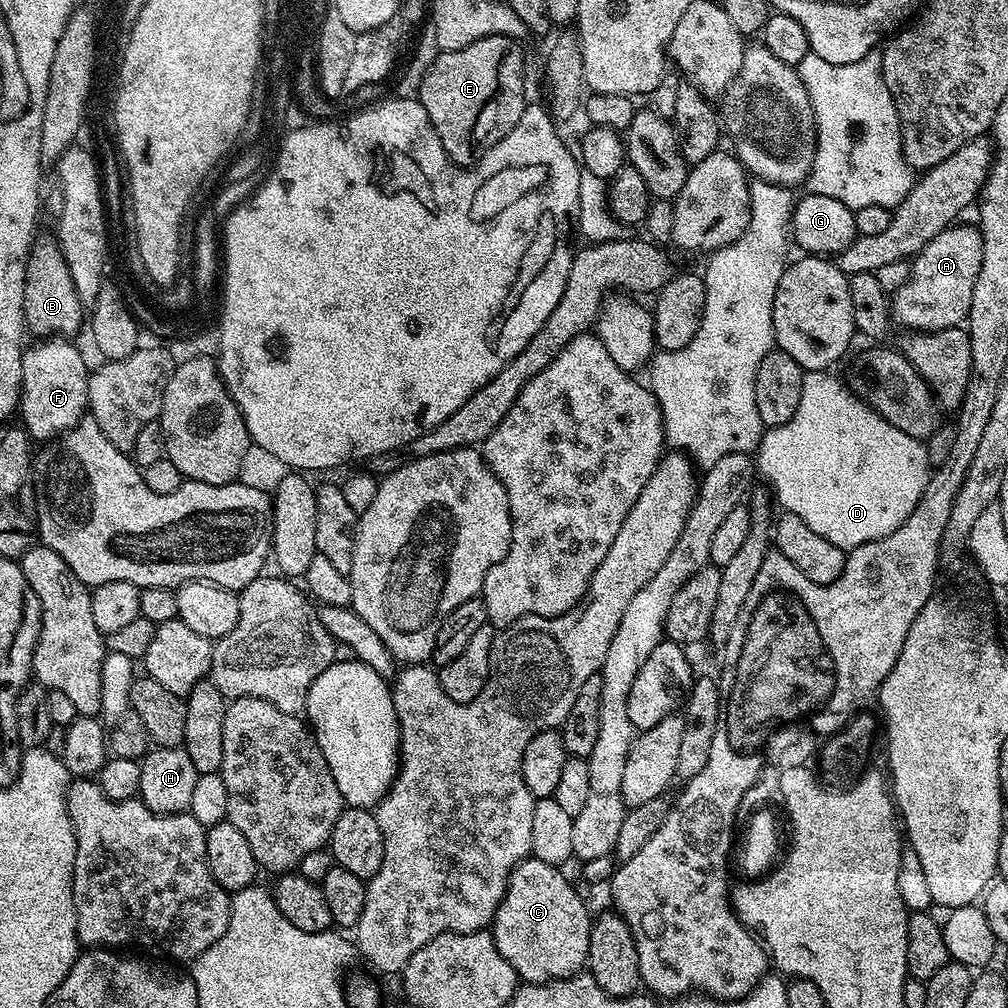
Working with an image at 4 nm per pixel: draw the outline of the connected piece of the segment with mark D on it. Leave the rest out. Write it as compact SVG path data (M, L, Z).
M828 370L805 371L802 382L802 399L798 402L798 410L794 410L794 418L790 418L790 422L786 422L782 426L765 431L764 437L760 439L760 447L754 453L754 463L759 475L768 479L769 486L767 485L767 487L774 493L775 503L777 500L783 511L798 514L798 518L802 518L802 522L806 522L806 526L810 526L810 530L822 534L822 538L834 542L839 548L851 550L860 544L888 536L914 511L916 503L928 489L930 465L927 460L927 450L921 441L910 438L910 434L902 434L902 430L888 425L882 417L877 416L876 411L869 404L865 404L859 396L850 391L847 383L841 377L839 380L838 377L831 376L832 374Z

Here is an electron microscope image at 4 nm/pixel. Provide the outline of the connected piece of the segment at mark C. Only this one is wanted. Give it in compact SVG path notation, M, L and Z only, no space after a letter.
M535 858L524 860L508 879L508 889L492 920L490 931L502 958L514 966L517 977L529 984L546 984L575 976L587 965L590 930L593 917L588 916L588 908L582 897L576 893L577 885L567 880L559 867Z

